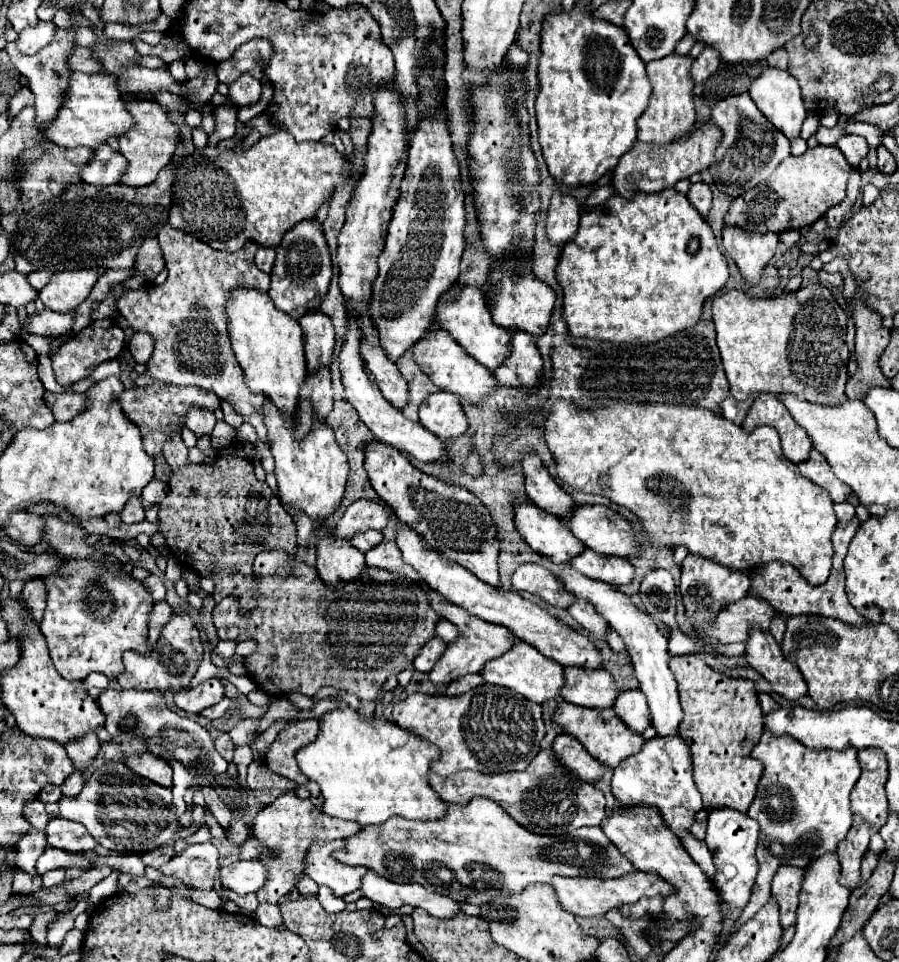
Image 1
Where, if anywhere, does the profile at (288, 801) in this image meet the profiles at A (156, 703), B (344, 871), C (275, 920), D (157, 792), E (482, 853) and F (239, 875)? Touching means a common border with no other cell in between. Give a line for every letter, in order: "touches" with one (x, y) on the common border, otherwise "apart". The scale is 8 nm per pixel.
A: apart
B: touches (311, 844)
C: touches (269, 903)
D: apart
E: touches (353, 834)
F: touches (268, 874)

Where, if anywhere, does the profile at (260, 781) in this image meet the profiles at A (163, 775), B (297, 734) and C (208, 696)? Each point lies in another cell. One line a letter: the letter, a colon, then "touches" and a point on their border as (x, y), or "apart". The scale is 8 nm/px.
A: apart
B: touches (279, 774)
C: apart

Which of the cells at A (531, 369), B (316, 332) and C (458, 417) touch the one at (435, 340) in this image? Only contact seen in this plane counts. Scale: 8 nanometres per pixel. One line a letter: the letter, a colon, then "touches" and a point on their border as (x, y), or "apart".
A: touches (495, 378)
B: apart
C: touches (449, 392)

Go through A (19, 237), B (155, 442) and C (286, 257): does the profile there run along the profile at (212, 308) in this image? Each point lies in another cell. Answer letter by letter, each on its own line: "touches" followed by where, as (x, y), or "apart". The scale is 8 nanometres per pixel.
A: touches (161, 228)
B: touches (190, 385)
C: touches (269, 282)

